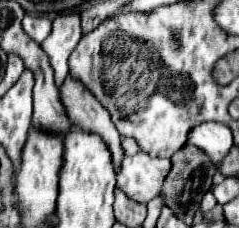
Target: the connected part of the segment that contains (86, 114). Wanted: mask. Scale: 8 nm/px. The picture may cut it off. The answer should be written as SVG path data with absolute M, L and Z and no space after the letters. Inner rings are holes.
M68 77L60 87L60 97L74 125L80 125L86 133L100 135L102 141L106 141L106 147L112 153L114 171L118 171L118 167L122 167L124 149L120 145L118 129L114 127L106 107L102 107L102 103L98 103L98 99L94 99L94 95L72 77Z

